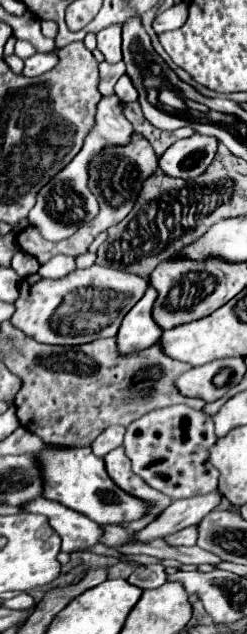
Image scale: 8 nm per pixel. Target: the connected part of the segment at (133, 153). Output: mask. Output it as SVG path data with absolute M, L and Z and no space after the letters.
M133 132L133 142L129 142L129 146L105 146L105 150L97 152L89 162L89 188L93 190L95 198L99 200L97 218L93 218L91 222L81 226L77 230L77 234L73 234L71 238L65 238L61 242L49 242L45 238L41 238L41 234L35 226L29 226L23 232L19 232L19 236L17 236L19 248L23 252L31 254L33 258L37 258L39 264L47 262L55 254L79 256L79 254L87 252L87 246L93 242L93 238L97 234L115 226L117 222L121 222L131 212L145 178L149 178L155 172L157 172L157 156L155 156L155 150L151 148L149 140L145 140L143 134Z

